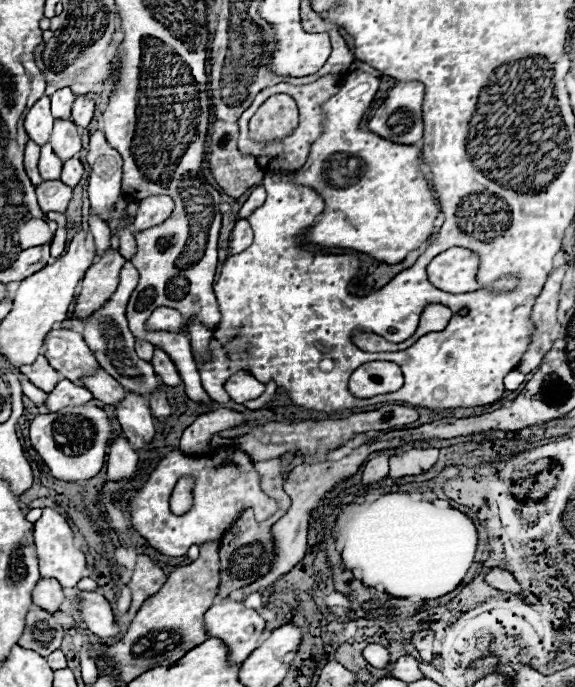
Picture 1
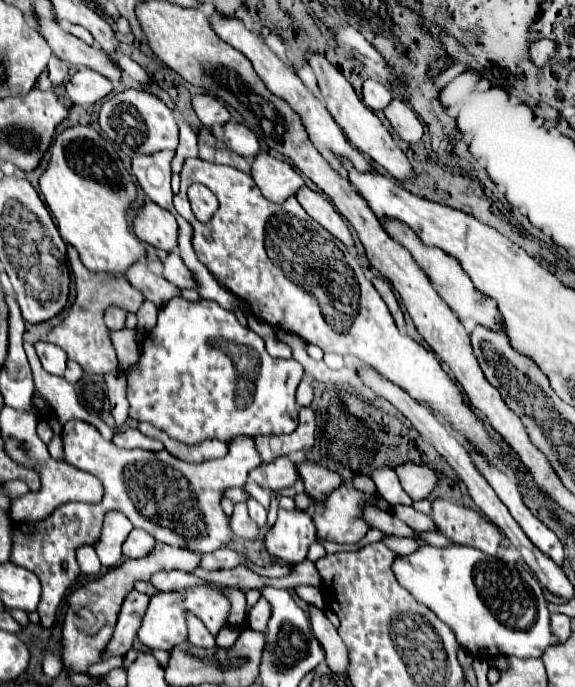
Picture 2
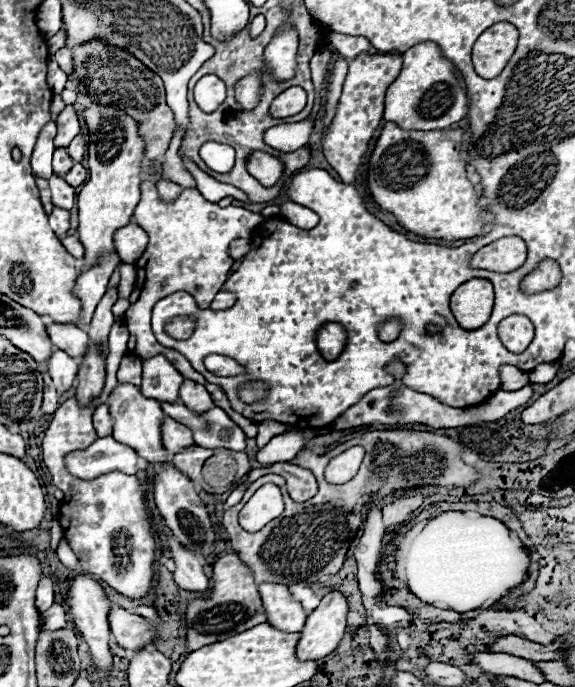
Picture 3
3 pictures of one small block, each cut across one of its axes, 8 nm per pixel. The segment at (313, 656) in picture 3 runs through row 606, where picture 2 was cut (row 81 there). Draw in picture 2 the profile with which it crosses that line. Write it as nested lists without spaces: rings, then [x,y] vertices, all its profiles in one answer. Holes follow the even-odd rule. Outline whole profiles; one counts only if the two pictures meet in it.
[[[308,52],[308,64],[310,68],[314,70],[316,74],[316,80],[318,80],[318,88],[320,88],[320,94],[326,102],[326,108],[328,112],[332,114],[332,118],[336,120],[336,124],[340,124],[342,132],[346,134],[348,142],[358,148],[362,154],[370,156],[374,162],[378,162],[380,166],[384,166],[394,178],[398,180],[408,180],[412,178],[412,168],[410,168],[410,162],[408,158],[404,156],[404,152],[396,146],[396,142],[392,140],[390,132],[382,126],[382,122],[378,120],[378,116],[366,108],[362,104],[362,100],[356,96],[354,88],[350,86],[350,82],[346,80],[346,76],[334,66],[330,64],[322,54],[316,54],[316,52]]]

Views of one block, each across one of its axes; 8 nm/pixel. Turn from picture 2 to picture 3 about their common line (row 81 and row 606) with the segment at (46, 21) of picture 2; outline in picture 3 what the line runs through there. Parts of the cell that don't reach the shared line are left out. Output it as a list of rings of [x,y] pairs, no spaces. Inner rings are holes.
[[[112,606],[108,612],[110,630],[116,638],[116,642],[126,650],[136,650],[142,646],[148,646],[154,642],[154,628],[150,622],[142,616],[130,614],[128,610],[120,606]]]

